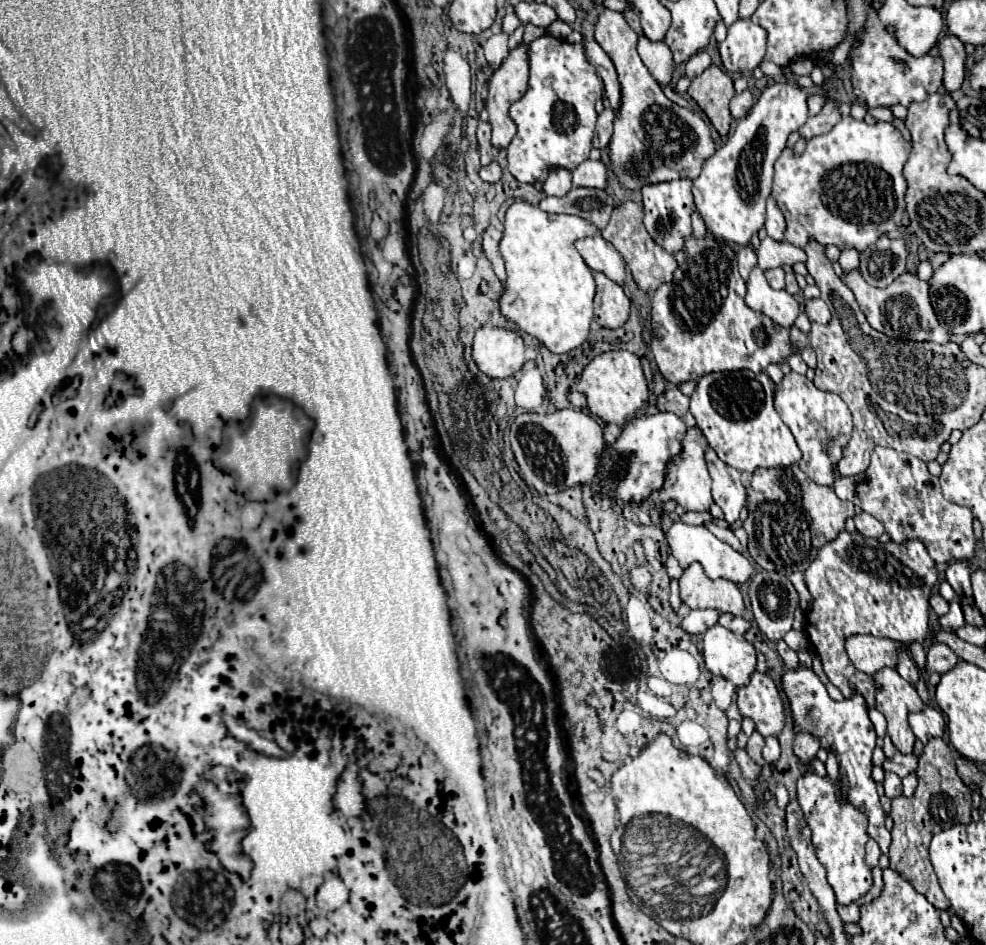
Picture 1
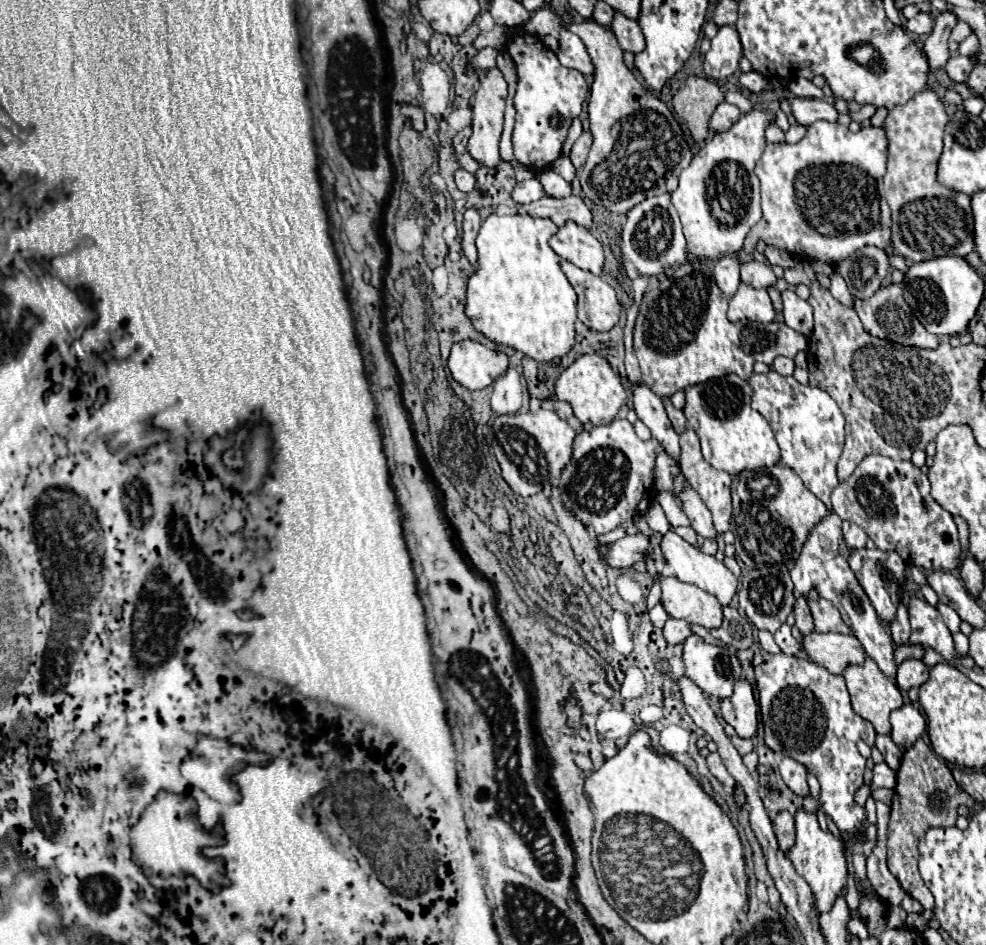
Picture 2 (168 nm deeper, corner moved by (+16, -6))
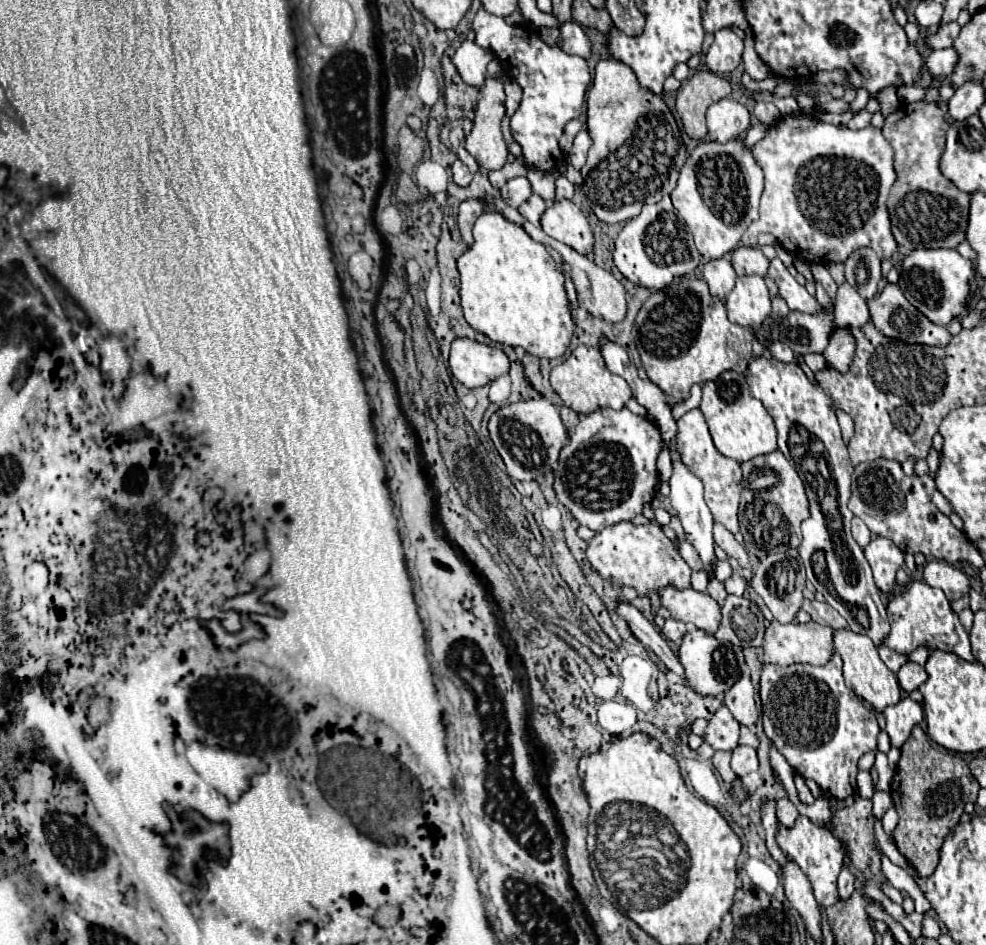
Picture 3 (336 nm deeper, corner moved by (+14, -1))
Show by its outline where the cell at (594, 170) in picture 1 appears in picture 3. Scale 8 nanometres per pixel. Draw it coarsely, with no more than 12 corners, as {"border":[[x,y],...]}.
{"border":[[528,170],[532,190],[546,202],[554,200],[560,172]]}

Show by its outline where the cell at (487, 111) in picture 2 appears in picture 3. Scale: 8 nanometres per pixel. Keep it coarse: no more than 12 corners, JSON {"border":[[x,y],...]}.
{"border":[[486,78],[464,146],[486,170],[506,164],[504,86]]}

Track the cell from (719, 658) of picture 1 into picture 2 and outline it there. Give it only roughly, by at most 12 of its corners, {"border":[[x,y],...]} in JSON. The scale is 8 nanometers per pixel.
{"border":[[698,635],[684,641],[688,677],[710,697],[730,697],[736,655]]}

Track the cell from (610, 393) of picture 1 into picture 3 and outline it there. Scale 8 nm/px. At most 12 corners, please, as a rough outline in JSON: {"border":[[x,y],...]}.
{"border":[[574,348],[552,368],[564,406],[588,414],[622,410],[628,382],[606,368],[600,350]]}

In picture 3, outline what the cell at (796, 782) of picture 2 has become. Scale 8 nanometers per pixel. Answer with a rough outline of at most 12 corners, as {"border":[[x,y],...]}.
{"border":[[796,774],[798,798],[802,804],[812,804],[814,796],[804,784],[804,778]]}

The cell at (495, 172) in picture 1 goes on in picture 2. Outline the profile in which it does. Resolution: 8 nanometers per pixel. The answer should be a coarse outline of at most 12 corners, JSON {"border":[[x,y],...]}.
{"border":[[458,169],[458,189],[468,193],[476,187],[476,177],[466,169]]}

